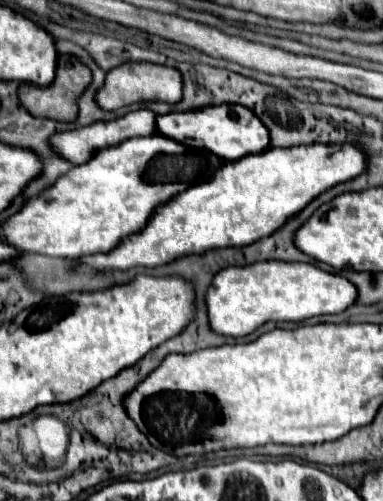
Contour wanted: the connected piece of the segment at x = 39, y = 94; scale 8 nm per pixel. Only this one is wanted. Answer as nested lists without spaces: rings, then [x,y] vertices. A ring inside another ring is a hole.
[[[60,56],[54,82],[48,86],[28,86],[28,82],[22,82],[20,84],[20,102],[34,116],[52,118],[58,122],[74,122],[76,110],[78,110],[78,98],[82,96],[82,92],[88,88],[90,82],[92,82],[92,72],[88,70],[86,64],[80,62],[80,58]]]

